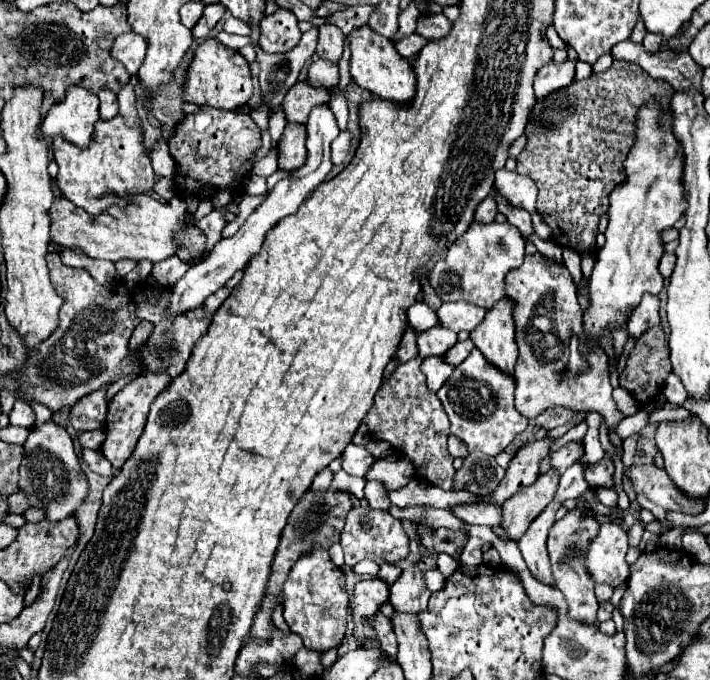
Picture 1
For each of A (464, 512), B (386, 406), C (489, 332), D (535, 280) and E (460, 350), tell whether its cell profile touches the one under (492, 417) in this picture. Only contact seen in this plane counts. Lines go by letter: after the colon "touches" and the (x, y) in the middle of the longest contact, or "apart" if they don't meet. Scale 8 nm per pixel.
A: apart
B: touches (444, 412)
C: touches (489, 362)
D: touches (513, 399)
E: touches (464, 359)

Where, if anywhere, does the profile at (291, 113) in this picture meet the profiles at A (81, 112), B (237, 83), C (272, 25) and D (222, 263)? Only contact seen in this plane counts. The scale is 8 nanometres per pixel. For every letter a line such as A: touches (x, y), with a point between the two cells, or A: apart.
A: apart
B: apart
C: apart
D: touches (312, 109)

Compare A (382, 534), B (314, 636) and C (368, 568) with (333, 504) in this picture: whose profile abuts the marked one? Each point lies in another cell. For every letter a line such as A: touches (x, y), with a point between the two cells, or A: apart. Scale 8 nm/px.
A: touches (344, 524)
B: touches (292, 567)
C: apart

